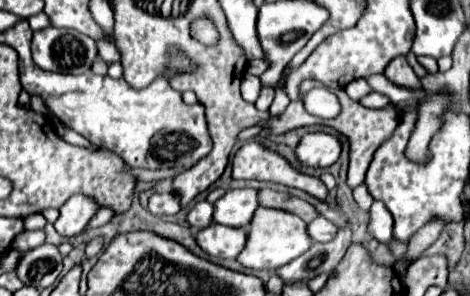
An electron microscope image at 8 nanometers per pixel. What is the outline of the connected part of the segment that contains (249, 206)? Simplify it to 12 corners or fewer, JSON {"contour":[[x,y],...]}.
{"contour":[[228,190],[214,202],[214,222],[248,226],[258,192]]}

